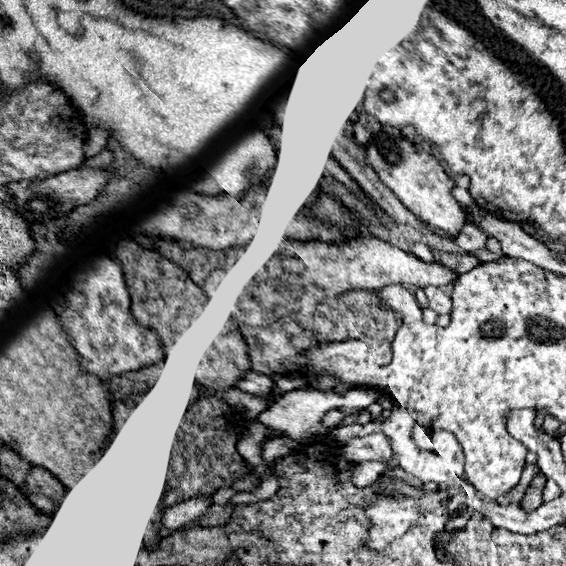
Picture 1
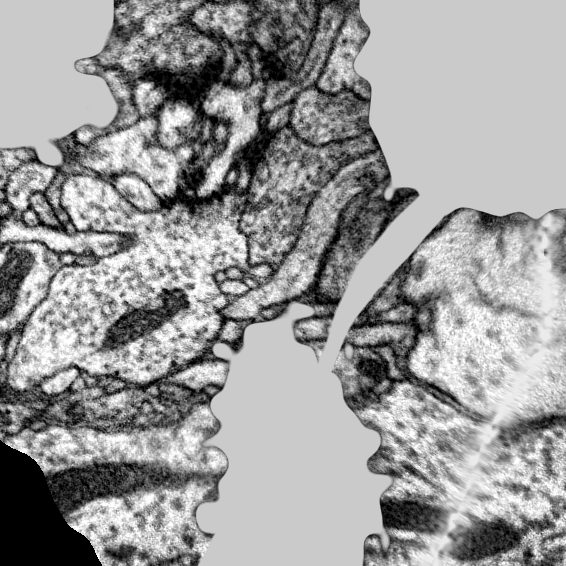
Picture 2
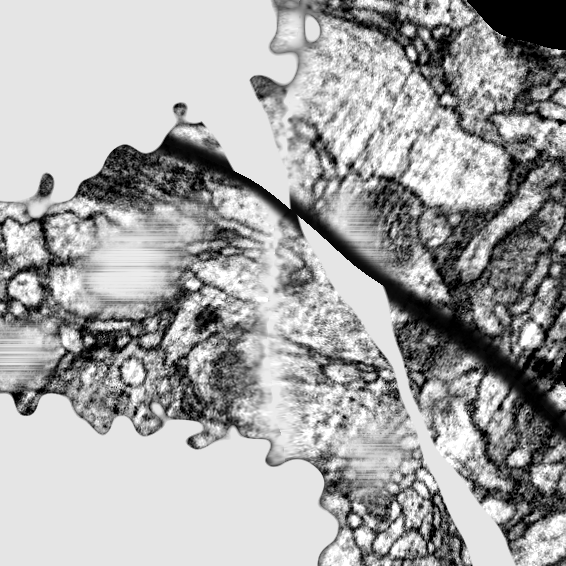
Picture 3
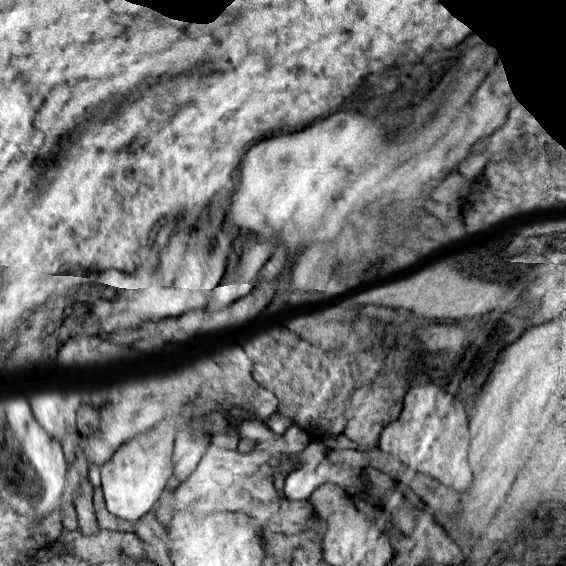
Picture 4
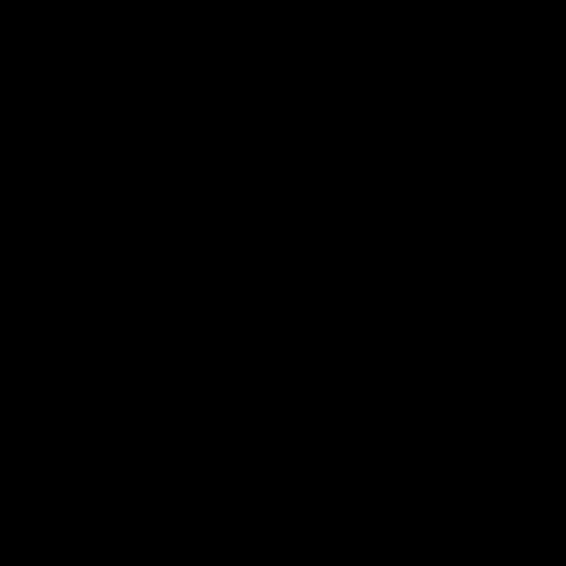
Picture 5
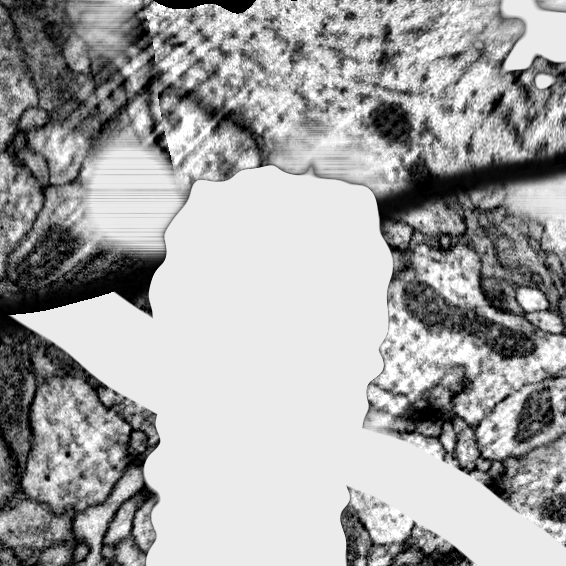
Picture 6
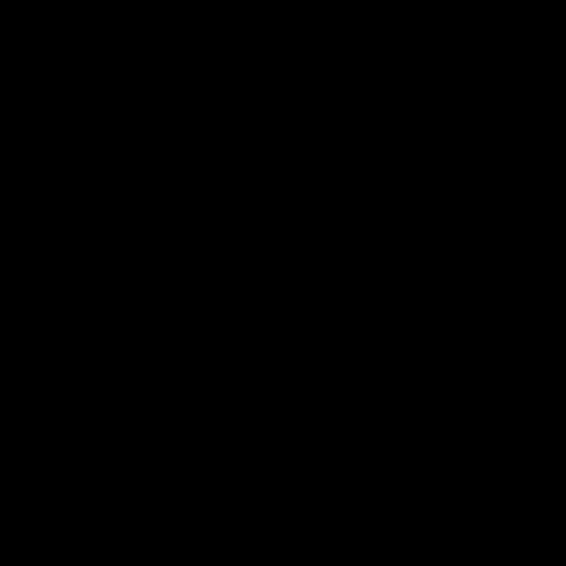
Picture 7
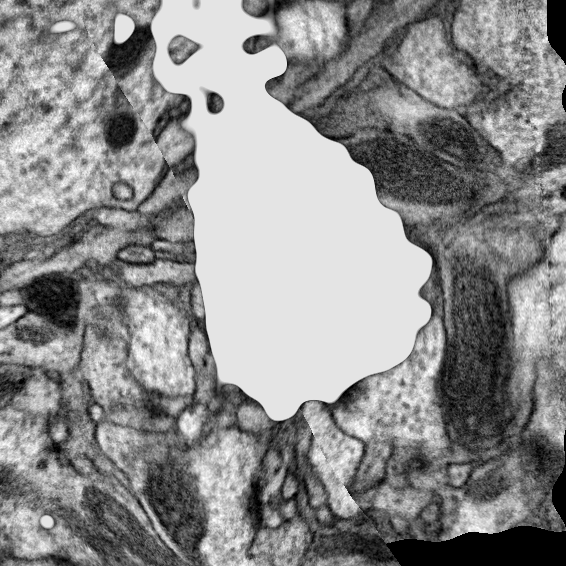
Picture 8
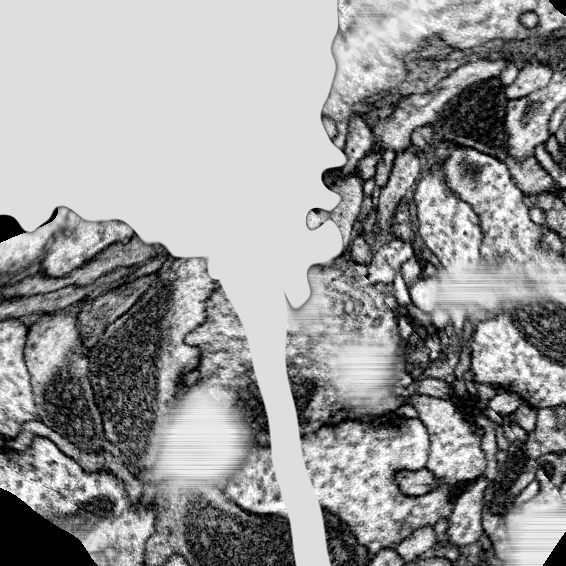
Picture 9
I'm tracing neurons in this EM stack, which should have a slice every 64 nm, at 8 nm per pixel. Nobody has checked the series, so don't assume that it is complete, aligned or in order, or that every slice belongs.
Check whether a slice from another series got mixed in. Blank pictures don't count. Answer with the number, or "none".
3

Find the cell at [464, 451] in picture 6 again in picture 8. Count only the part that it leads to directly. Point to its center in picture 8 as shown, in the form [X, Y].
[77, 395]

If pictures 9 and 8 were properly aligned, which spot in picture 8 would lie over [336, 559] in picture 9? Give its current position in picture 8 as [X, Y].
[471, 434]

